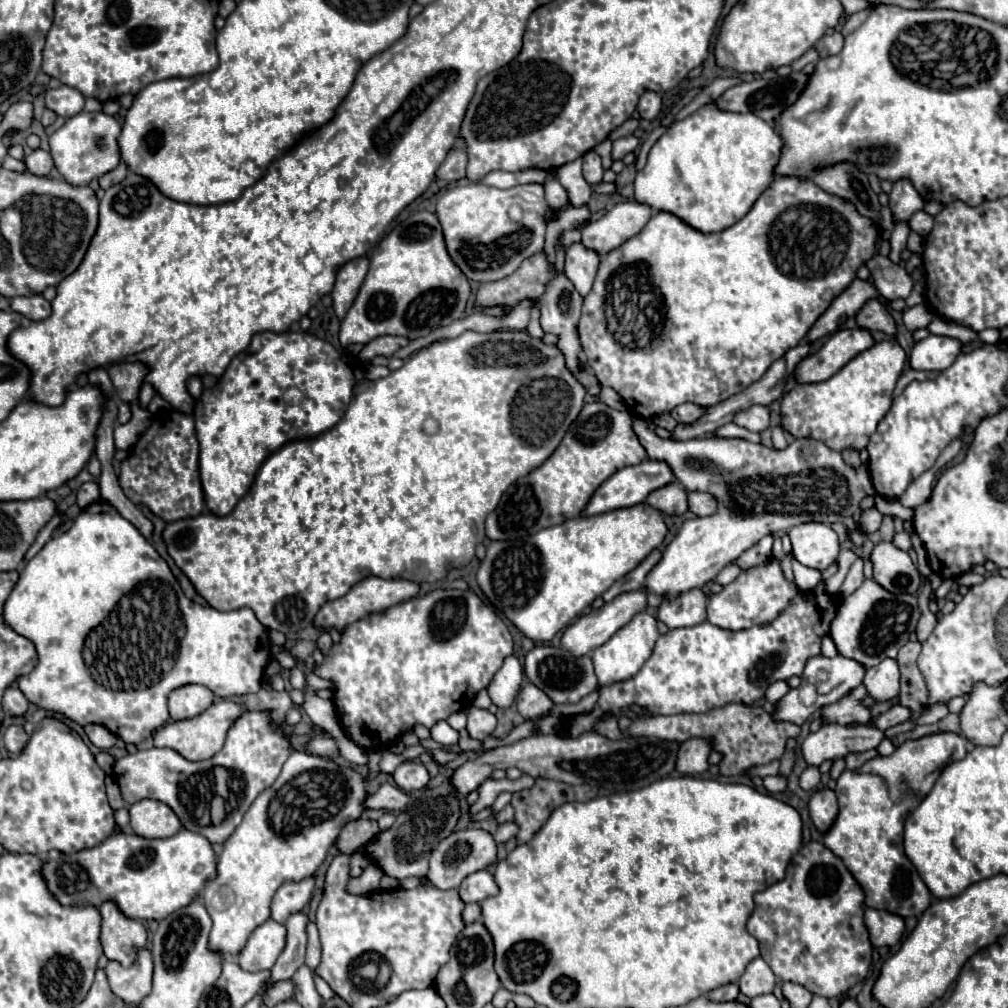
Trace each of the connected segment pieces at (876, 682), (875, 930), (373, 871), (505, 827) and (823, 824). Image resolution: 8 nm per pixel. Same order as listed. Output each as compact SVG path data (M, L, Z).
M885 660L865 672L863 686L867 688L869 698L877 704L889 702L899 694L899 666L897 660Z
M865 908L865 926L869 930L869 940L875 948L895 946L905 930L901 916L873 908Z
M371 864L369 868L363 870L361 876L349 880L347 890L349 890L351 894L369 894L369 892L373 892L373 890L379 888L379 880L381 880L381 876L383 876L381 868L375 866L375 864Z
M505 822L505 824L497 826L497 832L493 834L493 838L495 838L495 842L507 842L517 834L517 830L519 830L519 826L515 822Z
M821 788L817 790L811 800L809 800L809 812L811 812L811 820L813 824L825 832L831 824L833 824L833 818L837 816L839 812L839 804L837 804L837 796L831 788Z

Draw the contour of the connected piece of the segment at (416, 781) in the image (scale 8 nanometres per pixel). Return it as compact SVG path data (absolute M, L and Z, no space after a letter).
M401 762L395 772L393 772L395 784L405 790L405 792L413 792L413 790L421 790L427 786L429 782L429 772L421 762Z

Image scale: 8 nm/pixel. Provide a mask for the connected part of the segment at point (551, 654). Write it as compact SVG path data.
M535 646L525 656L525 676L531 684L543 690L555 704L577 704L581 698L597 690L597 676L589 656L573 656L561 646Z

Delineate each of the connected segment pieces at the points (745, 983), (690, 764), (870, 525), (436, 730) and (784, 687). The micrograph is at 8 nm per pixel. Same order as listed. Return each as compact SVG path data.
M763 958L751 960L743 976L739 978L739 988L749 998L773 992L773 986L775 986L775 974L771 972L771 968L765 964Z
M687 740L679 746L677 760L675 760L675 770L679 774L689 774L689 776L701 776L709 770L707 756L711 752L711 746L707 740Z
M869 508L869 510L865 510L865 512L861 514L857 526L859 526L859 530L861 530L863 534L873 534L873 532L879 530L881 518L883 518L883 516L881 516L875 508Z
M439 720L439 722L431 728L431 738L433 738L435 742L439 742L441 746L453 746L453 744L457 744L459 732L453 730L445 720Z
M777 680L777 682L773 682L773 684L765 690L765 700L777 702L777 700L781 700L789 690L791 690L791 688L789 688L789 684L787 684L785 680Z

